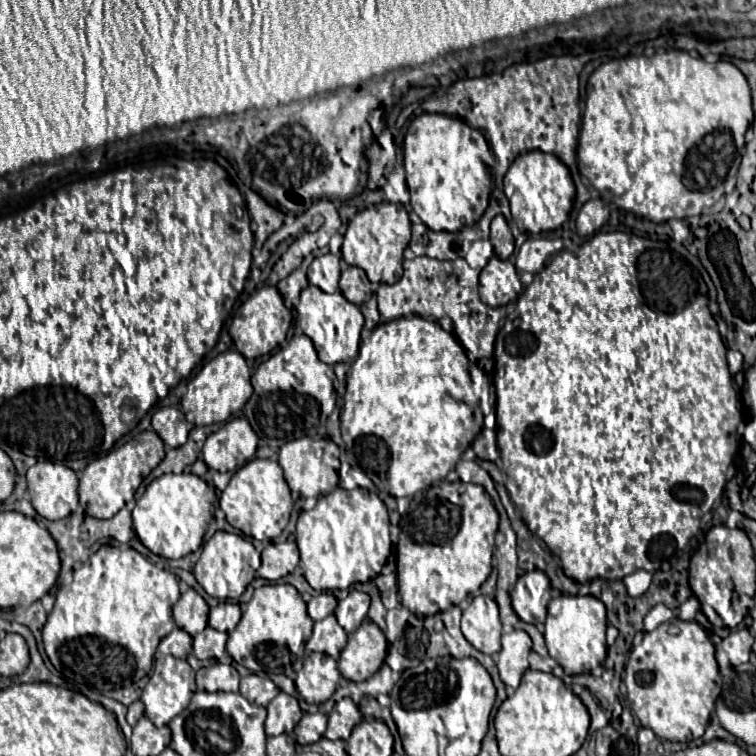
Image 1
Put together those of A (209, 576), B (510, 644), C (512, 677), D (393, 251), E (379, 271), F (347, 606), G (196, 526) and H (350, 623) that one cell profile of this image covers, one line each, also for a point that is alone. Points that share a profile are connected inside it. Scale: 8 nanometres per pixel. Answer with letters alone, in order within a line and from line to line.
A
B C
D E
F H
G

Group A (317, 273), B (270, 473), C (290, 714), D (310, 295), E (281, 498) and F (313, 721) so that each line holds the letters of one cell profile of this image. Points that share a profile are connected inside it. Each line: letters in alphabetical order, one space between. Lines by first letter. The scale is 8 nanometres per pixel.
A
B E
C
D
F

